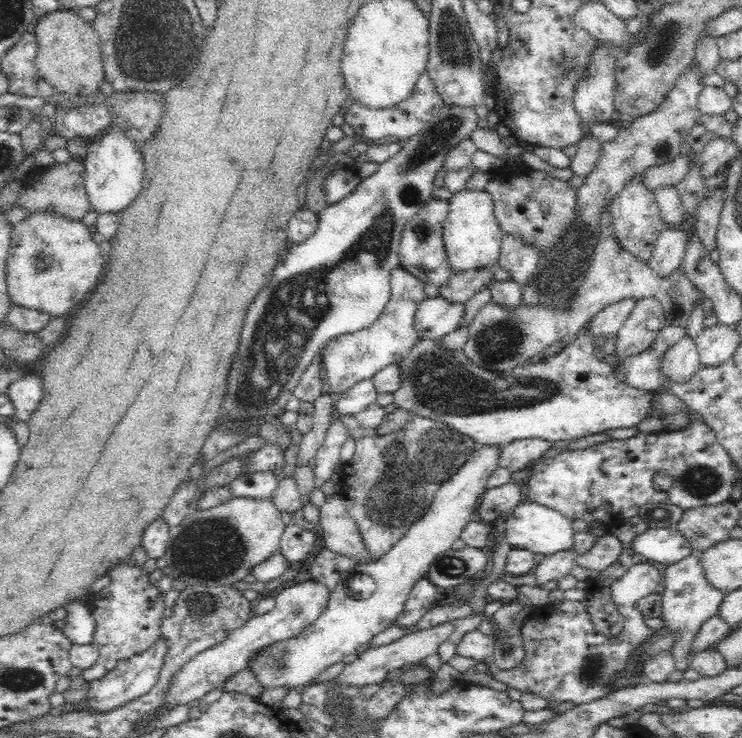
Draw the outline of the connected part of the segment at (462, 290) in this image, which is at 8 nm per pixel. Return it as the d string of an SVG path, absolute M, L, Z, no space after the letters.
M498 262L496 264L496 267L478 269L474 268L471 270L458 272L454 274L452 280L448 282L448 284L440 286L440 297L452 303L463 304L473 298L473 296L475 296L478 292L496 282L496 280L494 279L494 275L496 274L497 269L500 269L500 265L498 265Z

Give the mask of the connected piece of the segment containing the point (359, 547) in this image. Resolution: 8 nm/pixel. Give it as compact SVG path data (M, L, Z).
M337 492L326 498L318 510L325 547L360 562L358 558L366 556L366 549L357 523L350 517L350 512L346 508L345 498Z

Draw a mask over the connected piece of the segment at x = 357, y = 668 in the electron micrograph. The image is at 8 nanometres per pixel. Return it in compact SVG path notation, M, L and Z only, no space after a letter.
M448 620L435 624L429 628L410 631L401 638L386 645L371 646L360 657L348 664L345 669L335 678L335 682L343 682L352 686L366 686L375 682L383 682L386 674L396 668L402 669L411 663L419 663L427 656L438 653L439 646L447 640L454 631L455 620Z

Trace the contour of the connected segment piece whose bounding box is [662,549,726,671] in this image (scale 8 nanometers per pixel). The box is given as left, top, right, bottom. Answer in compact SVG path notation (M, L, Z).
M693 549L688 556L680 558L674 564L668 564L665 574L665 591L662 595L662 619L671 628L672 632L677 632L677 641L674 643L671 653L675 658L675 667L682 671L691 666L688 652L690 652L694 636L698 634L698 630L700 630L700 626L705 620L718 615L720 604L722 604L726 595L708 582L699 559L701 554L702 551Z

